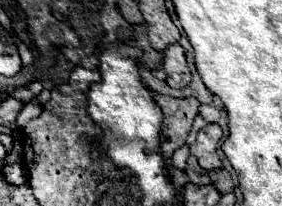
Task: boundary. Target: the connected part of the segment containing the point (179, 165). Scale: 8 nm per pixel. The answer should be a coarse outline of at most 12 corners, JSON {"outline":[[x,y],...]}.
{"outline":[[187,144],[172,155],[170,165],[183,171],[190,156]]}

